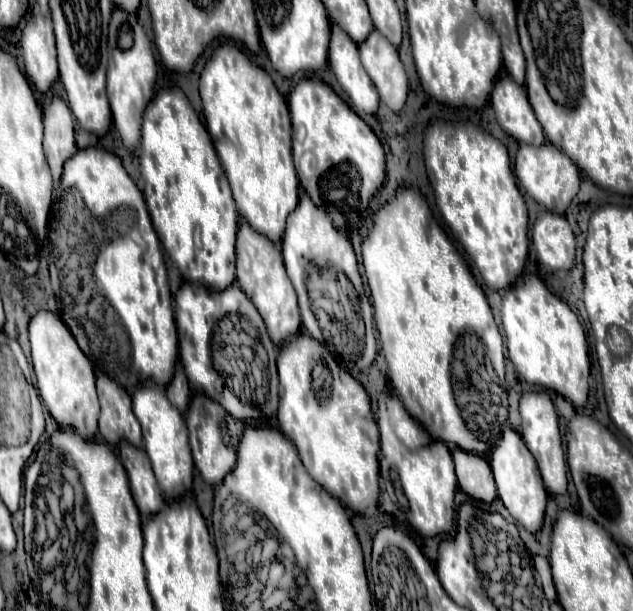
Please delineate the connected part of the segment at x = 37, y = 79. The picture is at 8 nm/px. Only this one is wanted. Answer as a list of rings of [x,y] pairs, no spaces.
[[[29,18],[21,34],[21,58],[29,82],[45,94],[59,78],[51,18]]]

